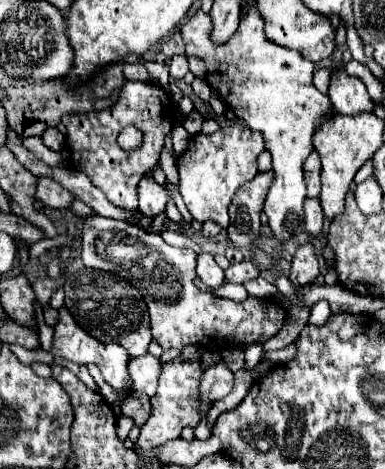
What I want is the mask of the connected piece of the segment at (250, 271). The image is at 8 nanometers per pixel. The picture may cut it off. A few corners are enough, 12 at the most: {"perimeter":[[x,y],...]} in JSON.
{"perimeter":[[231,264],[229,282],[245,284],[261,276],[255,264]]}

